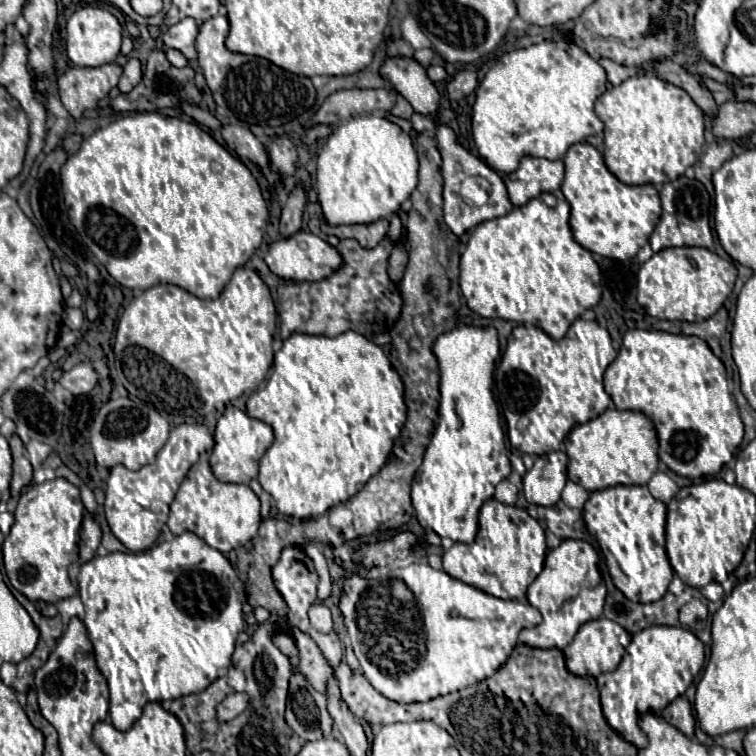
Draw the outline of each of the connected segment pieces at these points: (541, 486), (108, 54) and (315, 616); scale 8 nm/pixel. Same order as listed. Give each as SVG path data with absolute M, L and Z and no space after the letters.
M553 451L545 457L537 457L535 465L523 477L525 499L535 505L553 505L559 501L567 483L567 455Z
M95 5L79 7L67 19L67 55L77 67L97 67L105 63L113 63L121 49L121 23L117 17Z
M317 601L311 605L311 625L321 633L329 633L333 629L331 611L323 601Z

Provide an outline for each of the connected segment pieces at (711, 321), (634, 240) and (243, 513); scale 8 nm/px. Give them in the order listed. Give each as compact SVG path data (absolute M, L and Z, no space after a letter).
M722 307L719 313L715 313L713 317L701 321L701 323L683 323L681 331L683 335L695 335L701 337L711 351L715 351L721 357L721 347L719 347L719 337L725 331L728 324L728 312Z
M575 143L563 157L565 179L561 191L571 205L571 231L575 241L591 253L627 261L649 241L659 215L661 203L653 185L625 185L603 163L603 155L589 143Z
M207 453L193 465L181 483L175 501L171 503L171 513L167 527L173 535L181 535L191 531L199 535L209 547L227 555L229 551L243 547L249 543L259 529L261 515L259 515L259 499L247 485L233 485L233 483L219 483L213 475Z

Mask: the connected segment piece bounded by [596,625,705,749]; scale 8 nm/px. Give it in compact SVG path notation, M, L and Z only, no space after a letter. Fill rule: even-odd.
M653 625L635 633L631 637L629 647L625 649L625 655L619 667L613 673L602 673L596 677L600 703L607 723L625 741L633 743L639 749L645 747L647 737L639 729L639 717L647 711L659 713L669 701L683 695L704 664L704 644L687 629L669 627L669 625Z

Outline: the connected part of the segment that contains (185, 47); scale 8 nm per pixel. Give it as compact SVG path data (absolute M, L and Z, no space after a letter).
M183 19L175 25L171 25L165 35L163 35L163 41L167 47L171 49L177 49L185 55L185 59L195 59L197 57L197 51L195 51L195 37L197 37L197 23L193 19Z

